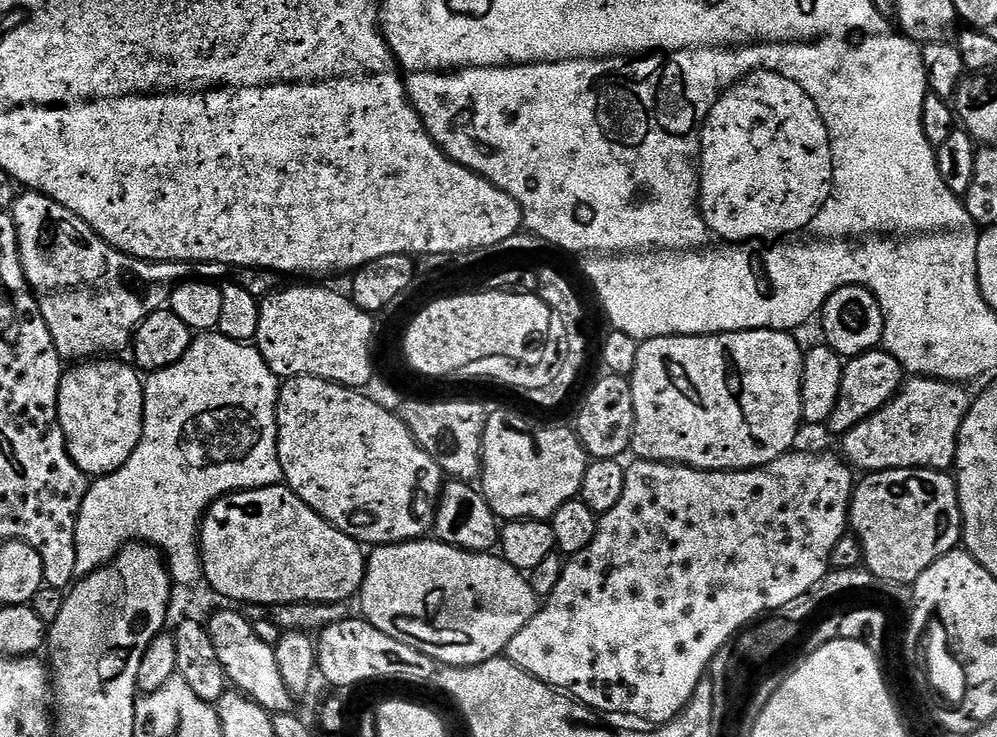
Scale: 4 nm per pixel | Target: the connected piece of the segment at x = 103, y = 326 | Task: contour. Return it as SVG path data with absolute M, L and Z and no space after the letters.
M27 190L21 191L19 195L17 195L15 202L12 203L10 215L12 221L14 222L14 226L16 227L16 241L20 247L20 261L24 267L24 273L28 279L28 284L32 287L32 292L36 295L36 301L40 307L42 318L50 330L52 341L58 350L61 361L64 362L88 362L93 358L108 358L113 354L120 354L116 352L122 351L123 348L125 351L125 349L131 345L132 336L138 330L138 326L141 322L146 318L150 318L150 314L161 311L161 309L163 309L165 305L171 301L172 291L174 291L178 285L185 284L188 280L197 279L210 280L213 282L228 282L233 279L232 275L236 275L234 276L235 284L242 286L246 290L250 290L250 294L254 294L257 298L268 296L270 293L277 291L278 288L278 283L276 284L276 280L278 280L277 273L270 271L269 268L237 268L235 269L235 272L233 272L231 267L223 264L175 264L174 262L162 262L161 260L155 262L150 260L139 260L133 256L127 256L125 252L120 252L114 246L107 244L95 230L93 230L90 226L86 226L86 222L82 218L78 218L78 214L74 214L70 210L66 210L66 206L58 206L58 202L54 202L51 198L49 198L49 196L43 196L41 192L30 192Z

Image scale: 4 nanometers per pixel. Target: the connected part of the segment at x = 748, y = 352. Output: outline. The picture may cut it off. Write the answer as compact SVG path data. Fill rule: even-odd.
M755 328L741 332L715 332L712 336L659 336L643 341L638 350L638 362L630 381L634 400L634 426L631 455L641 460L663 464L684 464L701 468L703 472L739 472L746 468L761 468L780 456L793 451L796 435L802 429L802 366L804 352L791 331L776 332L773 328Z

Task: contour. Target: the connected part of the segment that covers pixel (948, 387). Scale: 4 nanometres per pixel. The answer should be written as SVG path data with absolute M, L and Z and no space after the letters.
M914 376L905 379L890 403L882 406L882 410L870 414L870 418L858 422L858 426L854 426L842 437L843 459L853 469L861 468L861 473L864 474L899 468L951 469L956 462L958 434L962 430L962 422L973 402L973 397L968 396L966 389L964 384L953 384L951 380L935 380L929 376Z

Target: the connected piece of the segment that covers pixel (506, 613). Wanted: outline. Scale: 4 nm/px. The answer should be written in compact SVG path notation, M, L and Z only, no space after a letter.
M421 538L418 540L408 540L404 544L382 544L373 547L367 553L364 566L364 581L358 593L358 601L363 619L378 626L382 630L384 637L398 638L398 642L406 642L406 646L414 646L414 650L422 650L422 654L430 654L437 665L447 666L449 668L473 668L475 664L481 664L487 660L495 660L507 649L510 638L534 618L538 607L538 597L532 589L529 577L518 571L514 566L510 566L499 555L486 552L467 552L464 548L455 548L449 544L443 544L435 538Z

